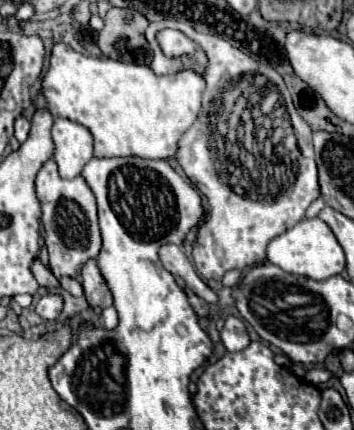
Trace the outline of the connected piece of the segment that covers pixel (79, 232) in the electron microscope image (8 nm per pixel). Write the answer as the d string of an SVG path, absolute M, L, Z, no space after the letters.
M49 159L35 181L37 197L43 209L43 225L45 225L45 245L49 249L49 267L55 277L75 277L81 271L81 265L97 257L101 251L101 233L97 225L97 205L95 195L89 189L87 181L79 175L75 179L63 179L57 173L57 163Z

